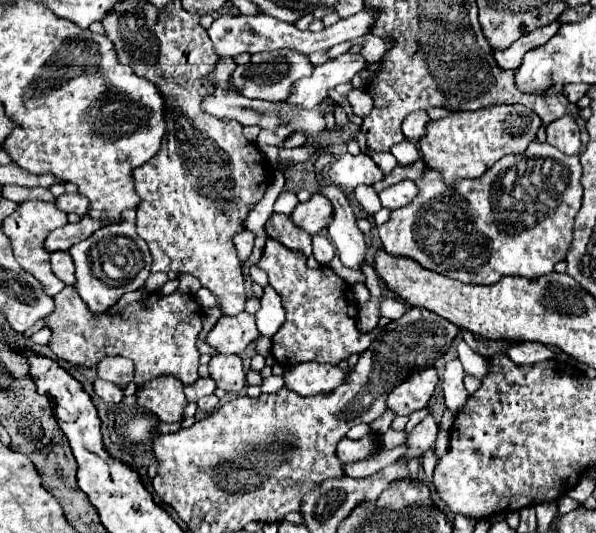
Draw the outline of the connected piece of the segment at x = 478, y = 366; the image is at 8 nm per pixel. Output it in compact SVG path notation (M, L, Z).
M463 339L457 345L457 352L466 373L478 379L485 375L487 372L486 358L472 351Z

